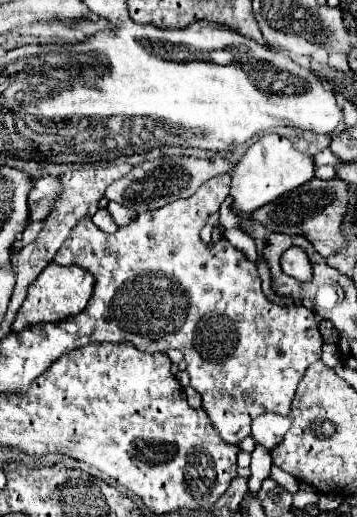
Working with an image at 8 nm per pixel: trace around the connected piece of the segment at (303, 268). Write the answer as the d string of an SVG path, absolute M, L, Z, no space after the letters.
M292 246L284 252L280 258L280 266L286 274L297 280L310 280L310 262L306 258L306 252L298 246Z

